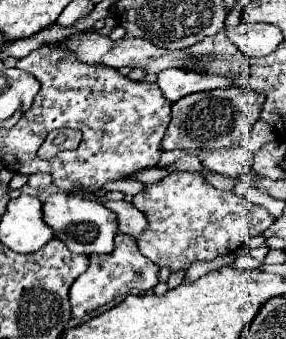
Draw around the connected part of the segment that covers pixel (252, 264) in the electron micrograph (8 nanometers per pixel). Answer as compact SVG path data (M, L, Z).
M250 254L238 256L234 260L234 262L230 264L231 267L243 270L257 269L262 267L263 265L264 265L263 262L259 262L258 260L254 259Z

